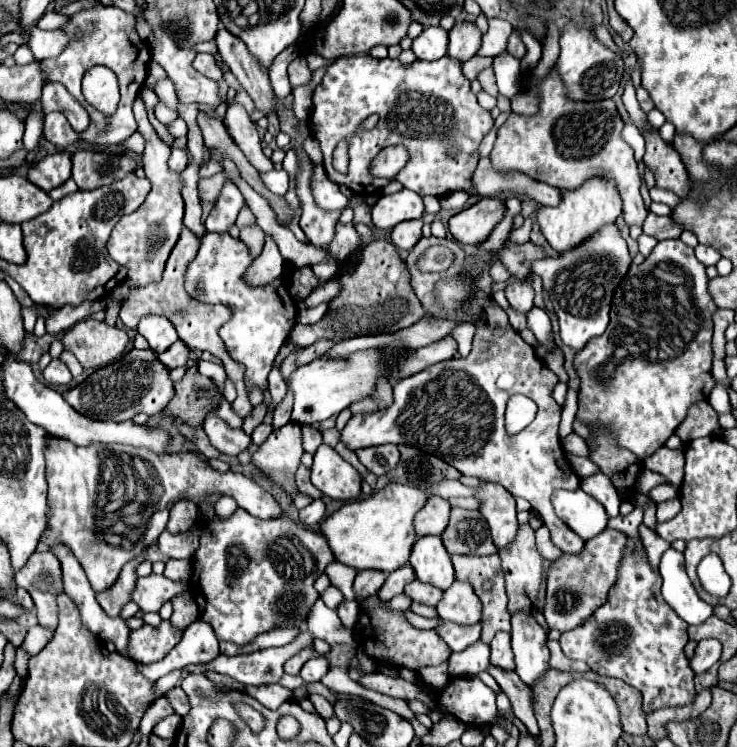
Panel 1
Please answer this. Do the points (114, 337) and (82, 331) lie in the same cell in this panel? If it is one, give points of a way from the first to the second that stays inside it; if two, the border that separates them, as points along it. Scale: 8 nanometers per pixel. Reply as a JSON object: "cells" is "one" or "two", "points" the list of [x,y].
{"cells":"one","points":[[98,341]]}

